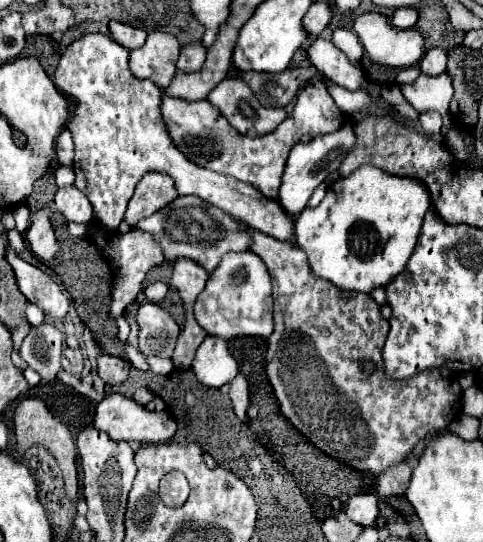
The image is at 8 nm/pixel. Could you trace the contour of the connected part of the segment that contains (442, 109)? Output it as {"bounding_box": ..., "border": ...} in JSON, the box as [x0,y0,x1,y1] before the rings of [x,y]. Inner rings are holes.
{"bounding_box":[400,73,452,145],"border":[[[442,73],[438,77],[420,75],[414,83],[400,85],[404,99],[419,113],[438,111],[442,115],[442,141],[448,145],[448,129],[452,127],[452,119],[448,113],[448,103],[452,99],[452,79]]]}

